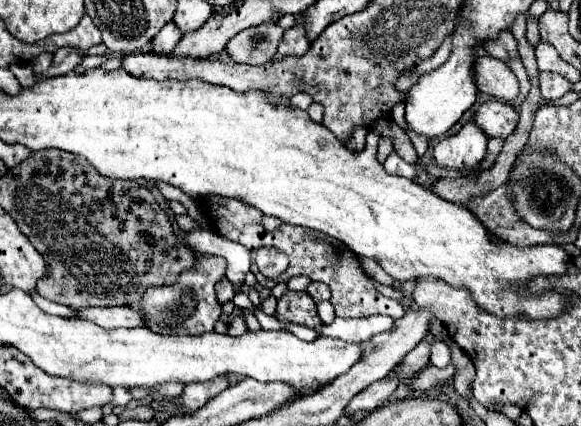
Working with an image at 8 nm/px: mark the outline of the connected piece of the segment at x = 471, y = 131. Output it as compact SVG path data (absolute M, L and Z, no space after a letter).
M469 121L457 135L439 141L439 145L433 145L433 157L443 167L469 171L485 157L487 143L487 133L479 125Z

